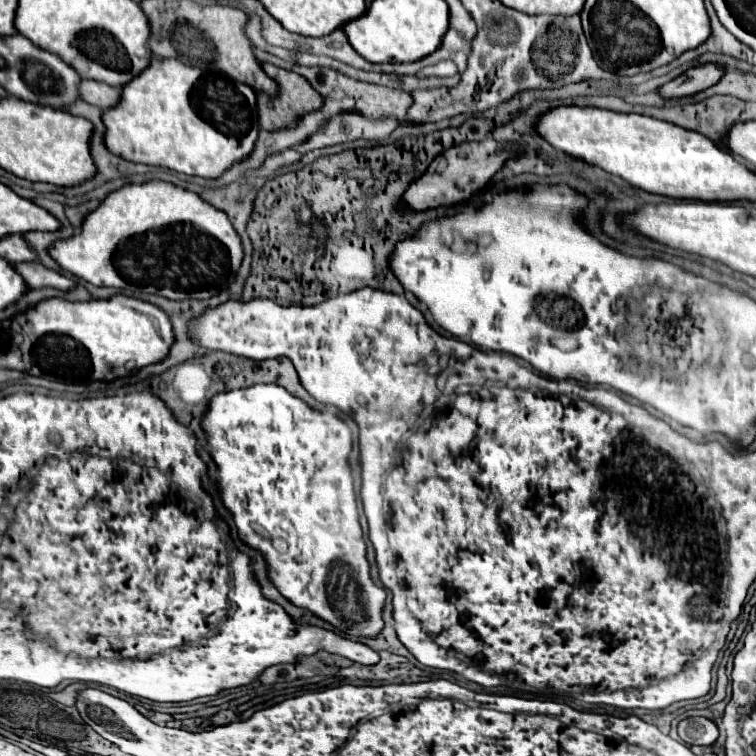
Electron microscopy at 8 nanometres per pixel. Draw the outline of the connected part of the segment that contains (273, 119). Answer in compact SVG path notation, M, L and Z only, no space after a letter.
M263 63L261 67L279 85L277 95L257 93L257 113L263 129L275 131L281 127L291 127L297 115L303 115L303 111L315 111L321 107L323 99L319 99L319 95L313 97L311 85L301 75L269 63Z

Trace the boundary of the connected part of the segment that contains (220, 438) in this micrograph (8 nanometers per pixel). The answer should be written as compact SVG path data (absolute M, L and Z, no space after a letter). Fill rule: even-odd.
M253 385L249 389L241 389L241 391L229 391L229 393L221 393L215 395L211 399L209 411L205 413L203 419L203 427L207 431L207 451L213 455L217 467L219 467L219 489L221 489L221 499L225 503L225 507L235 515L235 525L239 531L239 537L243 541L247 541L251 547L259 549L267 563L269 563L269 577L275 583L275 587L283 593L283 597L287 597L291 603L305 607L309 611L313 611L317 617L329 621L339 633L347 633L353 637L369 637L369 635L377 635L383 627L383 619L381 619L381 607L385 601L385 591L375 585L369 577L369 563L365 557L365 543L363 543L363 531L359 525L359 515L357 515L357 497L355 497L355 489L353 489L353 479L349 475L349 465L347 465L347 455L351 453L353 441L351 441L351 431L349 427L335 417L333 413L321 413L321 411L313 411L307 403L303 403L301 399L289 395L283 387L279 385ZM275 539L283 539L287 541L287 549L279 551L275 549Z

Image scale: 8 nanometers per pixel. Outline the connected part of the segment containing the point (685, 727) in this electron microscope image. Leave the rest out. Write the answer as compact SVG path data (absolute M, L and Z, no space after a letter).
M687 717L679 723L679 737L687 745L713 745L719 737L719 729L707 717Z

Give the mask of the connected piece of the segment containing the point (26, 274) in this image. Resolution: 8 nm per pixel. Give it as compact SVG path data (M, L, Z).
M29 261L29 263L17 263L13 265L15 271L23 277L27 287L55 287L59 291L67 291L75 285L75 281L67 279L65 275L43 267L41 263Z

